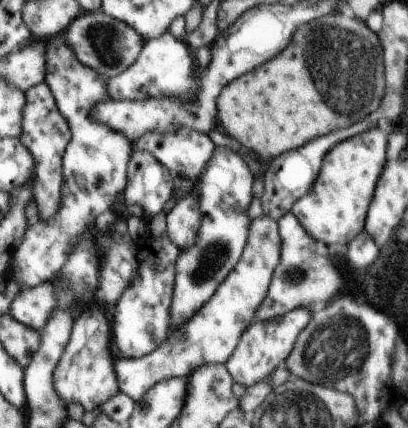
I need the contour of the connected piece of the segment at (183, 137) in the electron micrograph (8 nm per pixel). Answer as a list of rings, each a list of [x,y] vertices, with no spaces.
[[[181,128],[173,133],[160,134],[159,132],[149,132],[143,134],[134,144],[132,151],[147,150],[152,153],[174,176],[185,176],[197,183],[201,172],[205,169],[205,164],[213,155],[215,144],[207,134],[199,133],[195,130]]]

